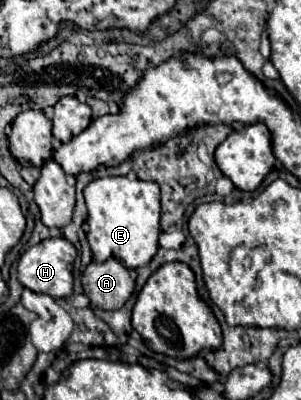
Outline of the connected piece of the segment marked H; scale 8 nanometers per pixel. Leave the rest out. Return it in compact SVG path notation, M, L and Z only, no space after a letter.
M44 239L38 245L24 251L18 261L18 281L34 293L46 293L50 297L62 299L72 295L72 263L76 259L76 247L64 239Z

